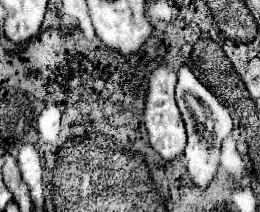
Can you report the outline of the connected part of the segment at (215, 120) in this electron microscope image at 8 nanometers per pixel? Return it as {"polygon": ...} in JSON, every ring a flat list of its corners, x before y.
{"polygon":[[181,65,177,71,177,87,175,99,187,129,187,147,185,147,185,161,187,173,191,175,193,183,199,187,207,187,217,173,219,167,219,149,227,135,233,131,233,121,229,111,219,103,219,99,193,75,187,65]]}

